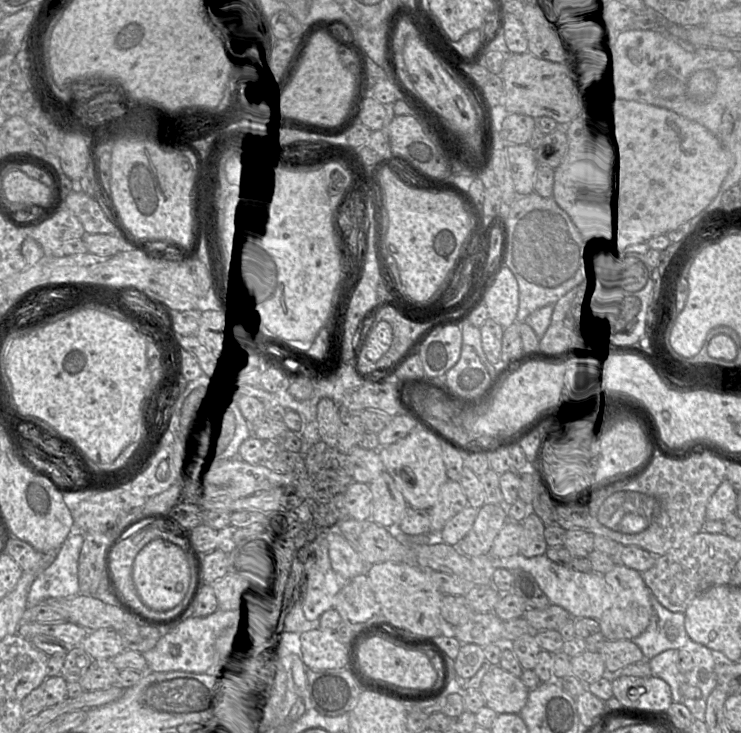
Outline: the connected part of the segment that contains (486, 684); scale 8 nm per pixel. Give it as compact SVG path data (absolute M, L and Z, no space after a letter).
M493 666L484 675L479 690L482 693L485 706L497 714L519 714L525 706L528 688L520 677Z

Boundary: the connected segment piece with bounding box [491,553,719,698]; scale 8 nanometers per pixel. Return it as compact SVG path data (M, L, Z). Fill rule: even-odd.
M518 553L505 558L492 557L491 565L495 568L530 572L550 604L562 607L574 619L589 617L598 620L600 631L606 640L632 640L641 649L645 660L669 649L686 650L693 659L694 667L701 668L700 673L708 672L709 679L703 682L700 678L698 681L698 687L703 690L703 698L707 698L714 686L718 685L716 666L719 656L688 636L684 613L671 612L663 607L651 594L642 573L625 565L616 566L604 575L593 571L579 572L570 565L551 561L545 554L526 557Z

